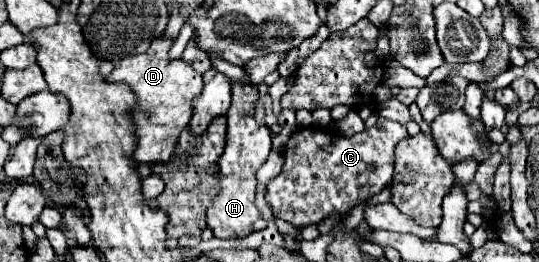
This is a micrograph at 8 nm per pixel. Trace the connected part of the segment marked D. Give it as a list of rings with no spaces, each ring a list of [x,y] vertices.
[[[159,37],[151,43],[149,51],[117,61],[115,69],[105,77],[107,83],[129,85],[137,97],[137,105],[135,109],[131,109],[131,123],[137,135],[133,159],[137,163],[155,163],[171,159],[177,137],[193,115],[193,95],[199,95],[203,89],[203,79],[199,73],[195,73],[181,59],[169,61],[167,51],[171,45],[173,41],[165,41],[163,37]]]

